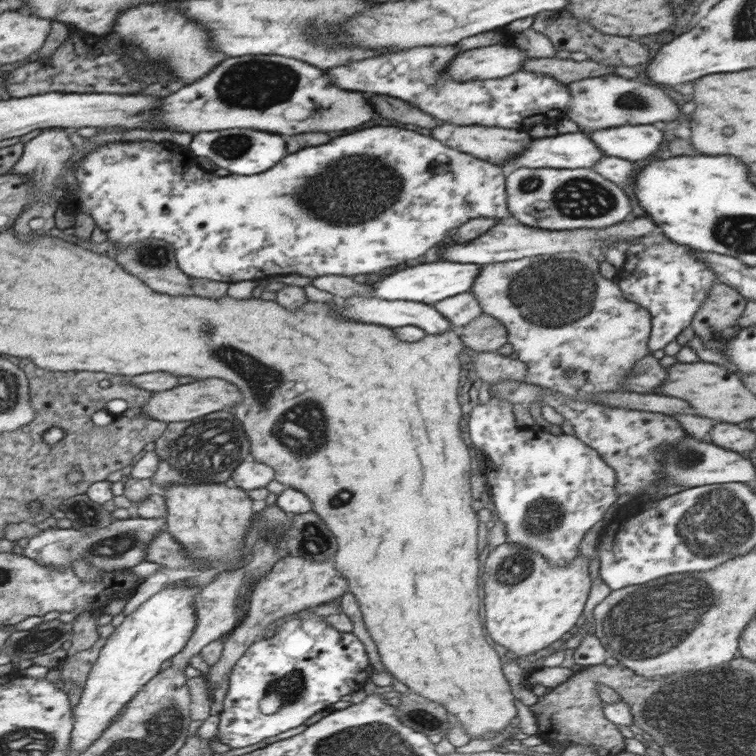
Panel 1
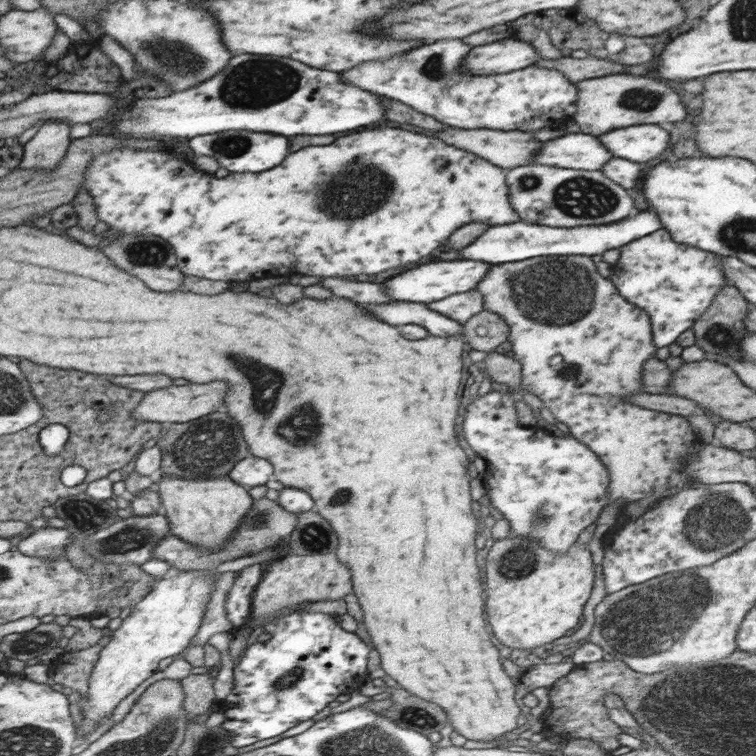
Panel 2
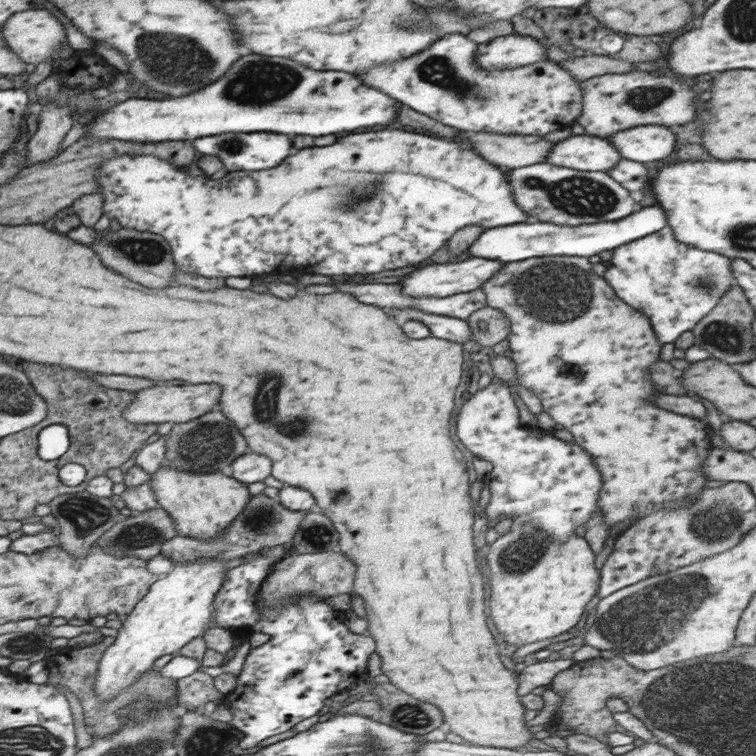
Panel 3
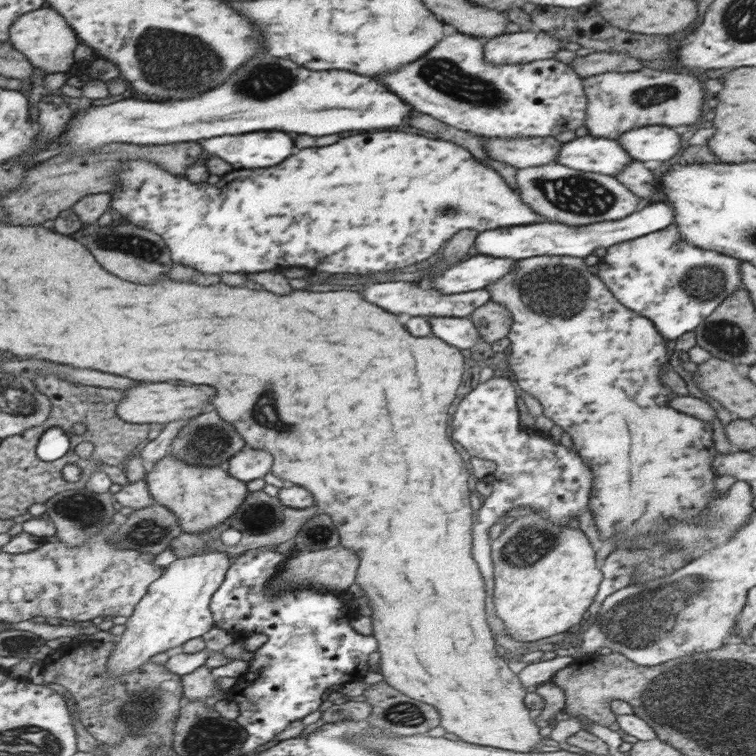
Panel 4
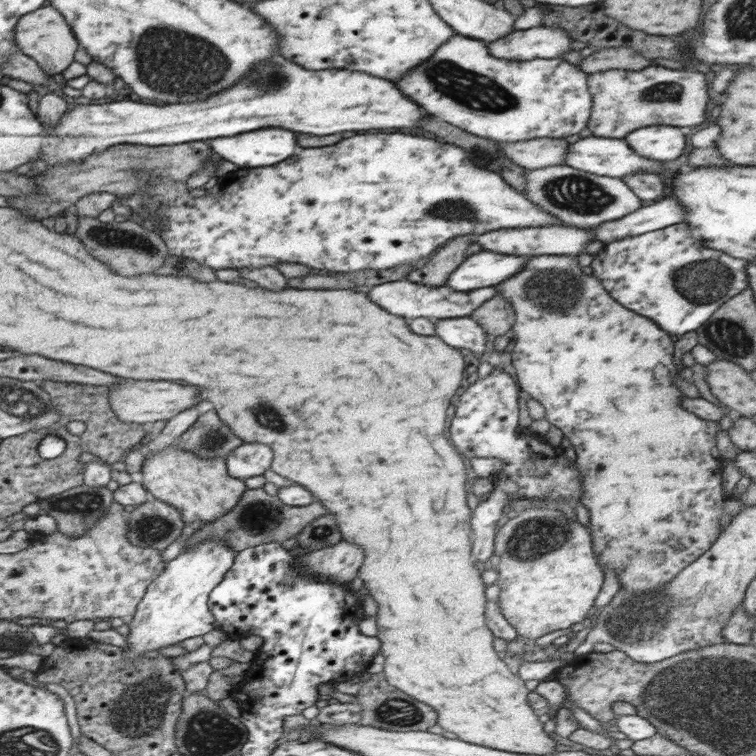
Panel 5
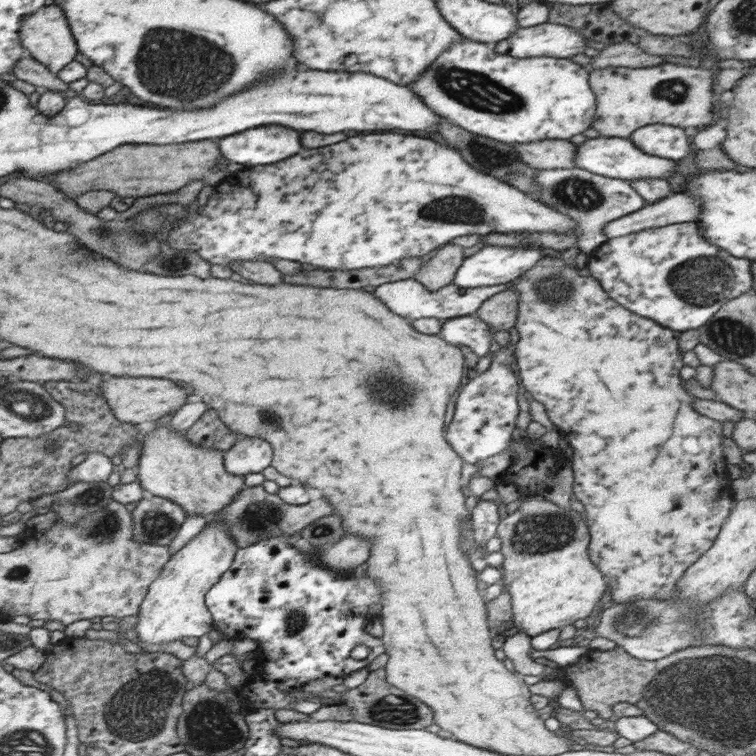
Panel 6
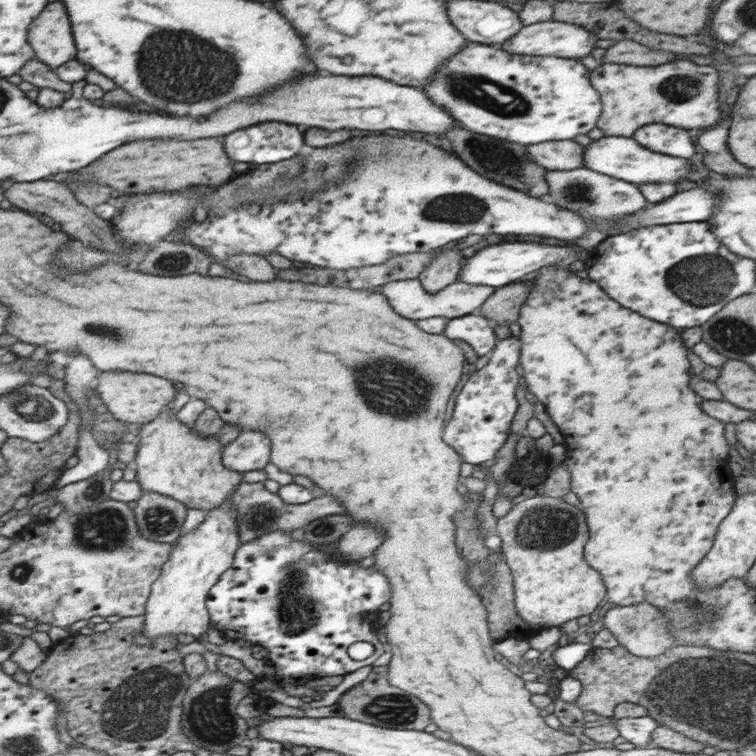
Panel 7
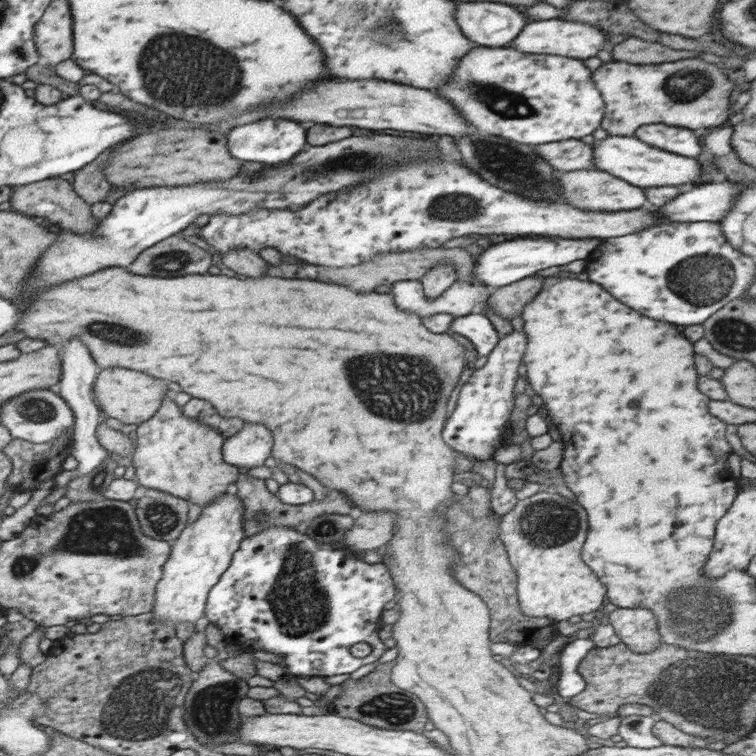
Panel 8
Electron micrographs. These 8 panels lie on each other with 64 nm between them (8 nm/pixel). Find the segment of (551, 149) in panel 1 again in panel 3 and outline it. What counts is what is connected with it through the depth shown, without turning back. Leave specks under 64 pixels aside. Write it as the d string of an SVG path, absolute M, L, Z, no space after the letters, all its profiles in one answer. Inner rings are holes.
M572 136L558 142L548 162L582 172L607 172L622 160L618 149L608 140L596 136Z

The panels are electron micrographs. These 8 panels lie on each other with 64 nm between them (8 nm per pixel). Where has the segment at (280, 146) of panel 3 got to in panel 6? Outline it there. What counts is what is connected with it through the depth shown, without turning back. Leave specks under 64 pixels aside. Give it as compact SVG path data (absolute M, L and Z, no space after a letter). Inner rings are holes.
M258 126L230 138L222 138L222 154L238 164L274 164L298 154L300 134L286 126Z

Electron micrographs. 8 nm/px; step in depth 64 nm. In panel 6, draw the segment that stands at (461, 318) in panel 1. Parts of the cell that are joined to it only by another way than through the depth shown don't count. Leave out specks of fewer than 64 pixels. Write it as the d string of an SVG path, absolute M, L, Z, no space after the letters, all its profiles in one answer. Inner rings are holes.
M406 279L400 282L386 282L382 286L376 288L374 294L378 294L378 298L382 298L382 302L386 306L390 306L392 312L410 318L410 320L418 320L419 318L437 318L449 319L468 315L474 315L482 306L482 303L488 300L493 292L507 290L512 287L516 280L507 282L506 284L498 284L498 286L478 286L478 288L462 288L452 283L440 290L428 290L422 283L416 279Z

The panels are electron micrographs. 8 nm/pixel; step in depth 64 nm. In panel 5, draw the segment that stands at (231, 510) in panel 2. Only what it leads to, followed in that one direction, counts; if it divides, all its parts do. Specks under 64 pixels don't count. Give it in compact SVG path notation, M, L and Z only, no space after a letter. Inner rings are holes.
M176 442L155 454L149 453L141 470L141 484L150 497L174 505L185 525L198 520L203 524L214 522L234 508L247 489L244 480L228 474L225 458L201 458L190 450L179 448Z

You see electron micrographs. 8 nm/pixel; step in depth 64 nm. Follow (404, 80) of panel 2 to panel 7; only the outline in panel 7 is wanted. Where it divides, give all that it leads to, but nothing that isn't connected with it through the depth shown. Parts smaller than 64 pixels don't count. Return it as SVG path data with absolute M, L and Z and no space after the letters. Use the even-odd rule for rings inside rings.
M470 41L460 52L448 58L444 66L440 64L430 82L432 86L422 89L430 98L434 98L434 103L446 108L457 122L460 120L472 132L528 146L576 138L596 128L596 122L602 114L602 101L598 91L591 85L590 74L591 70L578 59L522 55Z

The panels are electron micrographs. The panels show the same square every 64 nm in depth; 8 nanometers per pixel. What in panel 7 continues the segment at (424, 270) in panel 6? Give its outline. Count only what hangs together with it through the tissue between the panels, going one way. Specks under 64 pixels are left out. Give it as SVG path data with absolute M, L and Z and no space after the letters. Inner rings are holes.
M457 248L441 250L420 272L419 282L428 294L436 294L458 279L462 266L462 254Z

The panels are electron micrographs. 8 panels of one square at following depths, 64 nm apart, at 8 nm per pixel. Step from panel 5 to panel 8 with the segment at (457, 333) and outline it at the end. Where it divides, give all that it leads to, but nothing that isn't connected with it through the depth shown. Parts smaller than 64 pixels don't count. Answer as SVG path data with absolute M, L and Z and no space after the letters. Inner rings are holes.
M481 312L455 317L448 332L457 332L472 342L478 356L488 356L499 341L498 331L491 320Z

